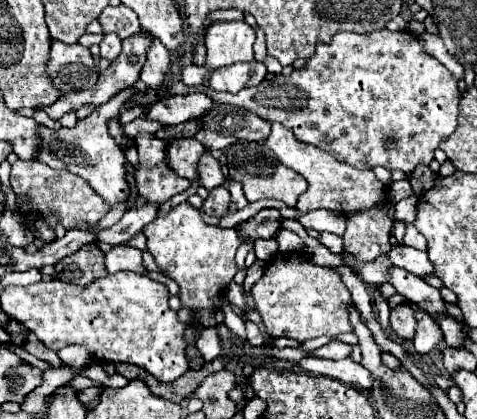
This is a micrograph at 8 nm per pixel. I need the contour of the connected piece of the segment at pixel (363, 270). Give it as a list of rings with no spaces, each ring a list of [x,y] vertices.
[[[342,252],[340,258],[342,258],[342,262],[346,266],[352,266],[364,282],[368,282],[368,284],[384,284],[384,282],[388,282],[388,268],[392,266],[388,256],[381,255],[374,261],[359,262],[356,258],[352,258],[352,254]]]

